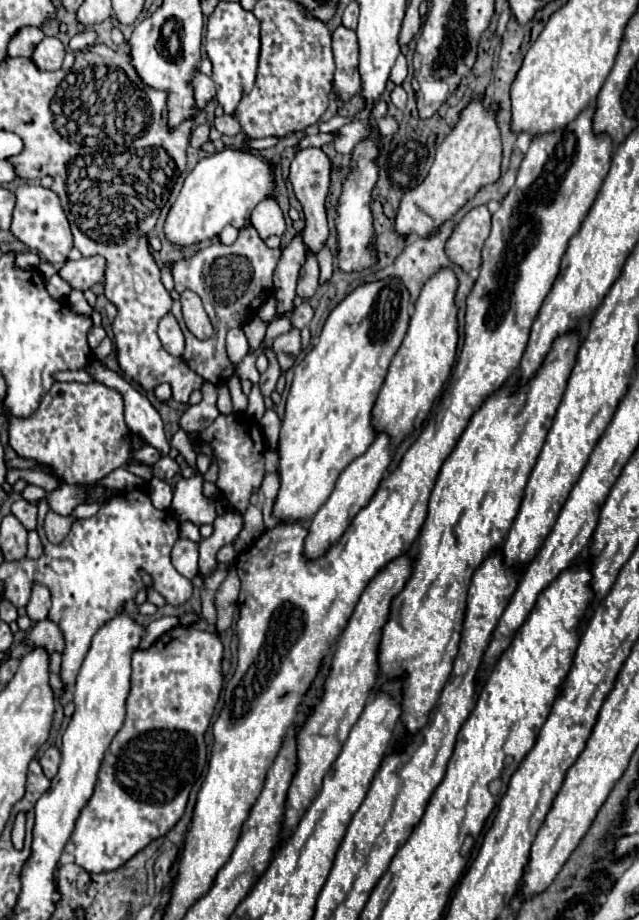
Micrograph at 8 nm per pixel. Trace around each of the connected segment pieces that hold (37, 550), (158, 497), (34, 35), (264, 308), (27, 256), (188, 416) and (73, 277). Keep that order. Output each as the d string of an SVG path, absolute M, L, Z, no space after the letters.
M32 530L30 534L28 534L28 558L38 558L42 554L42 542L40 542L40 538L38 538L38 532L36 530Z
M152 478L150 486L148 486L148 494L152 498L152 504L158 510L170 510L172 506L172 498L174 498L174 490L168 482L160 480L160 478Z
M24 28L20 30L20 34L16 34L16 38L12 38L12 42L8 44L8 56L24 56L24 58L32 58L36 46L42 42L44 32L40 28Z
M273 296L269 297L258 310L257 315L265 322L272 322L276 314L276 300Z
M30 251L18 254L16 256L16 266L23 270L28 270L30 266L37 267L40 264L40 259L36 254L32 254Z
M206 382L202 386L202 394L204 394L202 402L196 406L188 406L188 410L180 420L180 428L186 432L200 432L220 416L216 406L216 386Z
M88 256L88 258L80 258L78 262L68 260L58 274L64 280L68 280L72 288L84 292L84 290L92 288L96 282L102 282L104 272L106 272L106 258Z

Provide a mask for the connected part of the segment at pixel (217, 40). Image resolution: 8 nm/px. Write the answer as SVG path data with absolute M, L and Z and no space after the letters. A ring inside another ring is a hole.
M220 2L208 16L204 46L214 68L212 80L216 84L216 98L220 106L224 106L224 112L230 114L236 110L240 98L254 86L260 50L260 20L254 16L254 12L244 10L238 2Z

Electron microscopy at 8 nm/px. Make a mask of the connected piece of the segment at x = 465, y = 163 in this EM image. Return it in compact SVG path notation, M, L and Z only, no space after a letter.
M484 96L472 98L472 102L462 110L460 120L452 132L438 146L434 164L426 180L414 190L402 196L400 208L396 212L396 232L404 238L416 234L428 238L438 234L440 226L448 222L480 188L494 184L500 178L502 162L502 140L496 114L500 112L498 102L484 104Z

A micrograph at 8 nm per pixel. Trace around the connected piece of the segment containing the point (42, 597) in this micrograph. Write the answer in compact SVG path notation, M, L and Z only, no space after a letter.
M34 582L32 586L32 596L26 604L26 610L28 610L28 618L32 622L38 622L38 620L44 620L48 616L48 610L50 610L50 592L46 586Z

